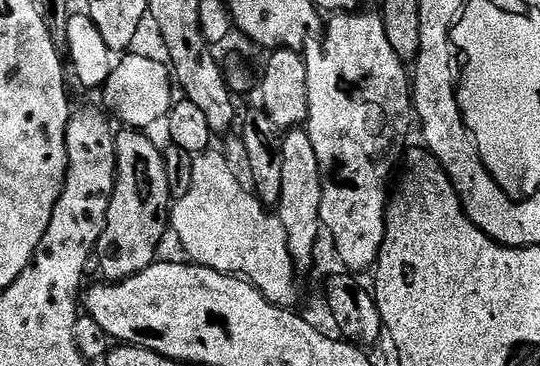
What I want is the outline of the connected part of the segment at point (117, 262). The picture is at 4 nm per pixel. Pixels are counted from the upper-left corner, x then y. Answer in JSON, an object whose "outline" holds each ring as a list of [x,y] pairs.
{"outline":[[[123,129],[115,137],[115,188],[109,205],[109,213],[105,221],[105,229],[99,238],[97,254],[100,257],[101,275],[104,280],[118,281],[128,279],[141,273],[146,267],[156,262],[159,242],[163,234],[169,231],[169,208],[173,196],[169,181],[166,179],[164,152],[150,139],[150,134],[139,129]]]}

